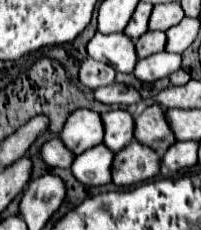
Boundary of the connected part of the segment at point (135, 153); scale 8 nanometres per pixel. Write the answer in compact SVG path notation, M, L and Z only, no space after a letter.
M133 140L113 160L113 182L117 186L133 186L155 178L161 172L161 156L149 146Z

